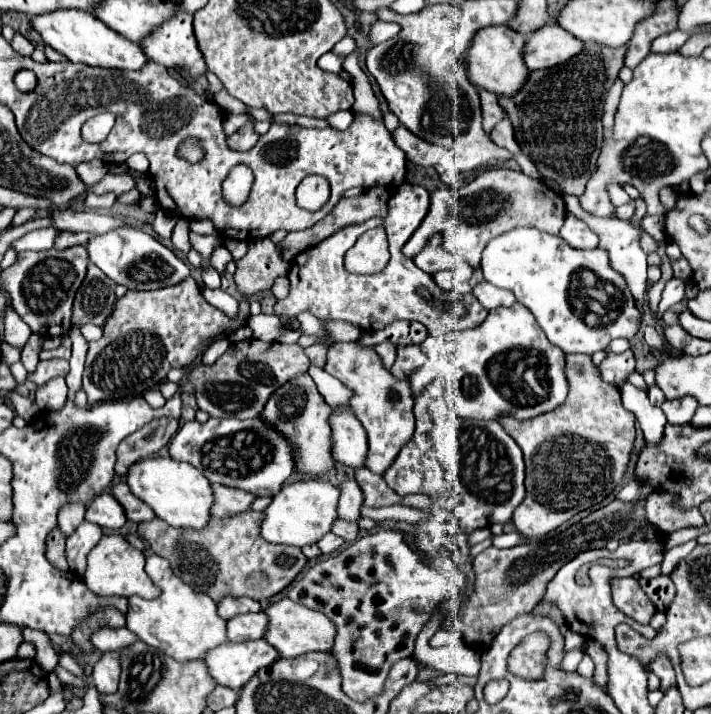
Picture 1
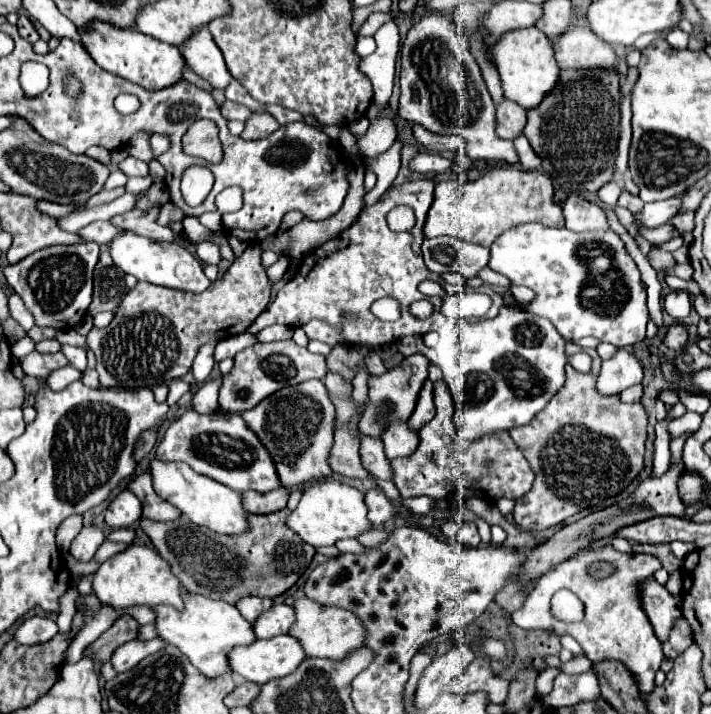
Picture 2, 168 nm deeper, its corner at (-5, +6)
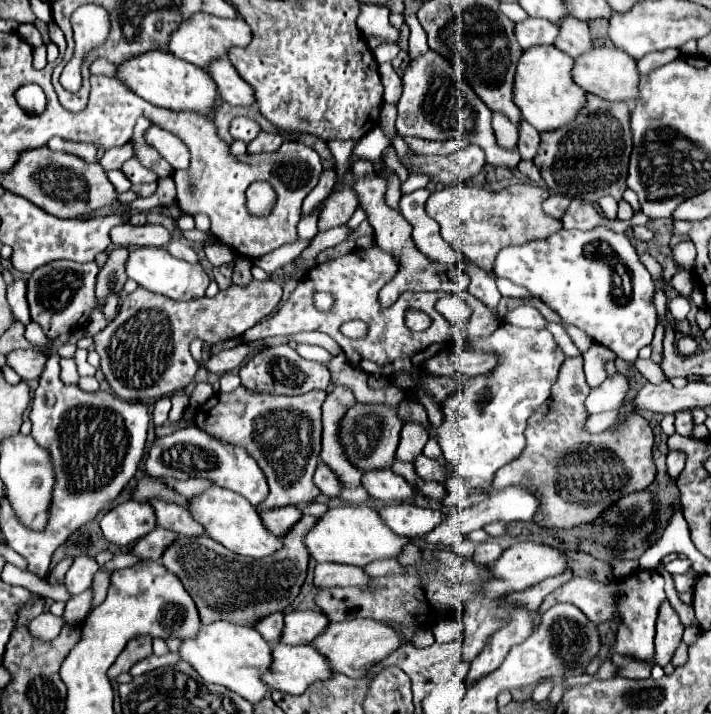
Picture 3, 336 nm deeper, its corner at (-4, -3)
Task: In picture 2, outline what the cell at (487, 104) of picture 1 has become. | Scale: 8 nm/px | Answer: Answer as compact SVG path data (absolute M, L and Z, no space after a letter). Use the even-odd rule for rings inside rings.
M503 101L497 107L497 131L503 139L517 139L527 123L527 111L513 101Z

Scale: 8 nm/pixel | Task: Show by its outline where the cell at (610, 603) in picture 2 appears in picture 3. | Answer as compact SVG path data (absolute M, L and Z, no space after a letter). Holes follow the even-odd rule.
M634 570L630 576L624 576L608 584L598 582L592 576L584 576L584 578L576 576L570 582L556 588L552 594L548 594L542 606L538 608L538 614L546 612L558 602L570 602L578 606L588 616L588 620L596 626L604 622L616 622L618 630L610 646L612 654L622 654L622 656L636 658L636 660L642 660L654 666L656 664L654 660L654 622L656 622L656 614L664 598L666 598L664 578L656 570Z

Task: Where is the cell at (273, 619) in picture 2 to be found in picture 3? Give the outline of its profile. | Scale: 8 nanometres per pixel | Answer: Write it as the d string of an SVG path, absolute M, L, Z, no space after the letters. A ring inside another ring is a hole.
M314 610L304 612L290 612L284 616L284 630L282 640L284 644L310 644L328 624L328 618Z

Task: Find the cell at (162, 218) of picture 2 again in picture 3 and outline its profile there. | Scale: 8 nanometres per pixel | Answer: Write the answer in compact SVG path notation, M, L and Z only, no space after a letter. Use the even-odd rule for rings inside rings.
M120 224L110 230L110 240L114 246L124 246L124 248L130 248L130 246L166 248L172 236L162 224L144 224L144 226Z

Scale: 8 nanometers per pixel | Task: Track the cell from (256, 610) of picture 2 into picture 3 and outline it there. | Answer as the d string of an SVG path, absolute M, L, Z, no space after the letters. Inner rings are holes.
M274 612L270 616L264 616L262 620L258 620L258 624L254 624L254 628L260 632L260 636L268 642L276 642L280 638L282 632L282 612Z

